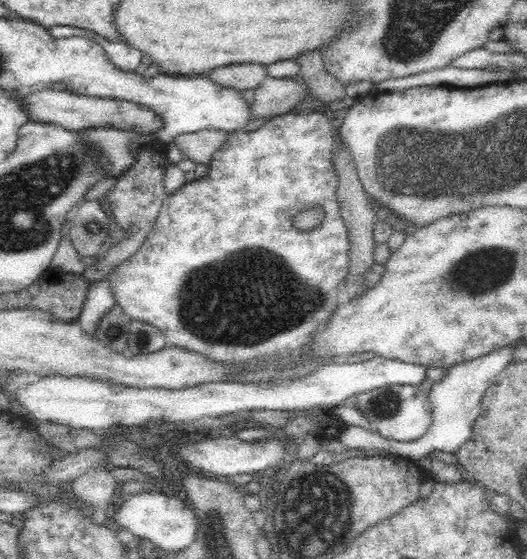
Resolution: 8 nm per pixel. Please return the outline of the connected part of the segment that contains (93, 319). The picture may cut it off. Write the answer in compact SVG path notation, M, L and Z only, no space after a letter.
M109 280L96 281L88 288L88 297L83 304L82 313L77 321L80 327L91 337L96 339L96 330L98 330L98 321L110 312L116 305L116 299L112 294Z

